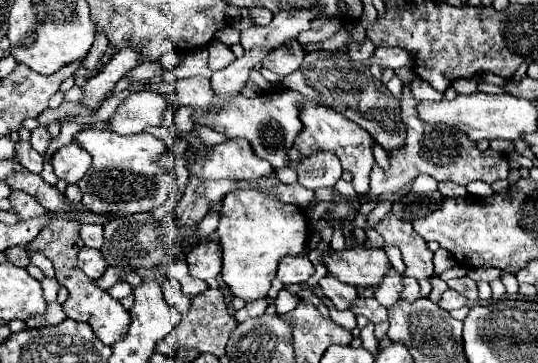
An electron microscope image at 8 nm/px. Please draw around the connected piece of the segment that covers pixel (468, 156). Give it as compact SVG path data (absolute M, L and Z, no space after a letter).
M404 85L404 95L400 99L400 109L402 109L402 121L406 125L406 141L400 149L386 151L390 169L382 171L378 165L372 167L370 173L370 197L362 199L360 203L376 201L382 193L394 193L400 191L402 187L408 187L418 175L428 173L436 181L454 181L458 185L468 185L470 181L498 181L506 179L510 165L508 157L504 153L496 151L478 151L476 143L470 141L466 135L460 135L460 131L448 129L446 125L430 125L418 119L416 115L416 99L412 97L408 85Z

